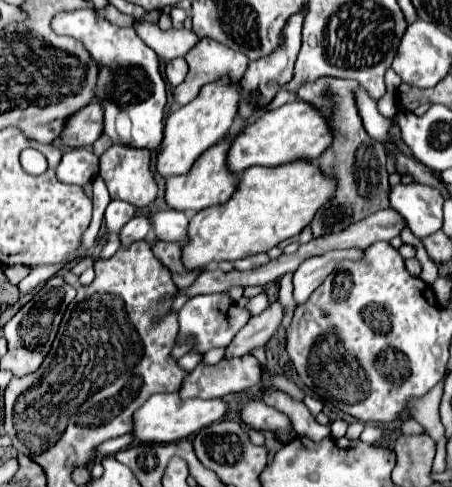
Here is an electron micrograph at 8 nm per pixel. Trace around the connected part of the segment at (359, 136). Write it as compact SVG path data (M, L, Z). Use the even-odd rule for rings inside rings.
M323 77L313 83L303 85L303 89L297 93L299 99L309 101L317 109L321 109L321 113L325 113L325 117L333 125L333 145L321 155L319 167L325 175L335 175L339 185L337 185L335 199L329 201L329 205L325 205L315 215L315 219L311 223L313 237L323 237L325 233L343 231L347 225L357 223L359 219L367 217L369 213L389 207L385 149L381 147L381 143L367 137L367 133L361 125L361 117L357 113L355 97L353 97L355 87L357 87L357 81Z

